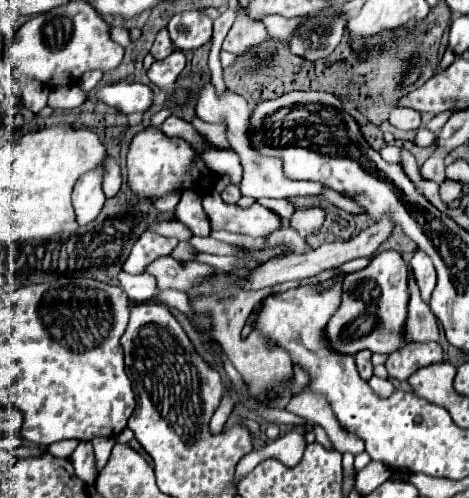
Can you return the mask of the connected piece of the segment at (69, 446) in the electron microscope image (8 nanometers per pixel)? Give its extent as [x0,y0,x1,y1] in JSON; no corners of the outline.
[48,439,79,458]

